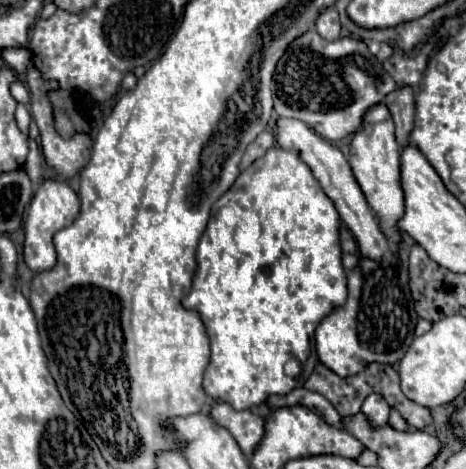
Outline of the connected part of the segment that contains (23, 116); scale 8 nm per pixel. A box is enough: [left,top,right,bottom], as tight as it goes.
[16,104,30,136]

